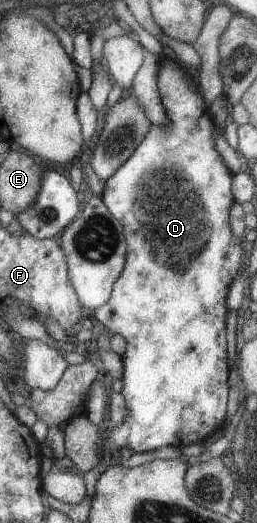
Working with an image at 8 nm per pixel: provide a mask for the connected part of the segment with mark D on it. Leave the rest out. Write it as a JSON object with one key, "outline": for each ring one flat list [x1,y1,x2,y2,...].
{"outline":[[165,51,159,56,159,69,157,69,157,92,159,93,159,101,165,109,165,125,157,127,151,124,151,129,147,131,145,139,139,143,139,146,134,149,134,154,126,160,126,163,123,163,122,166,115,171,114,175,109,177,103,185,103,203,107,203,107,207,111,207,111,215,115,215,119,219,119,223,123,223,123,227,127,227,127,241,126,241,126,268,122,271,122,274,119,275,118,280,114,283,113,293,110,295,110,299,100,306,97,310,93,310,91,313,94,315,94,319,103,325,104,328,107,328,110,334,121,335,125,341,125,351,123,355,120,356,121,363,123,364,123,373,121,373,121,382,123,386,121,387,120,395,123,397,123,405,125,405,125,415,123,415,123,421,121,425,115,425,115,427,109,427,109,429,104,429,107,431,107,453,113,453,113,451,119,450,123,447,129,447,135,453,143,453,145,451,157,450,159,447,163,446,173,446,176,449,182,447,183,445,189,445,189,443,198,443,203,442,213,431,219,430,219,427,222,427,223,419,225,419,225,401,227,401,227,359,225,359,225,297,227,297,227,287,234,281,236,278,235,273,241,265,241,245,239,245,239,238,233,237,231,235,231,229,229,229,229,207,233,203,233,197,231,197,231,177,227,173,227,167,223,163,223,159,219,157,219,153,215,151,215,143,213,143,213,123,209,119,209,111,205,109,205,103,203,103,202,95,199,95,197,91,197,86,189,77,185,77,185,71,179,69,178,63,174,56,172,56,168,51]]}

